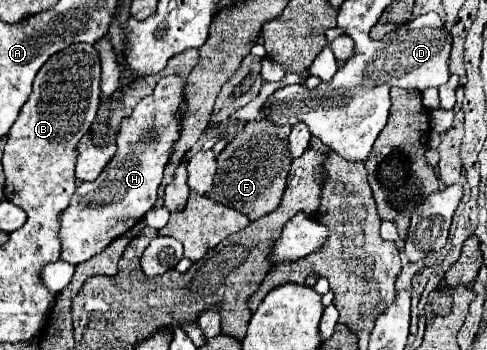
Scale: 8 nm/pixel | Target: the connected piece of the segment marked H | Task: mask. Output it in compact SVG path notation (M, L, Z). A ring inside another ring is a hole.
M165 76L157 82L155 92L147 98L143 98L131 116L123 118L121 130L117 134L117 154L113 160L105 166L105 170L99 174L95 182L83 182L77 186L71 204L63 214L59 216L59 240L61 240L61 260L69 264L79 264L89 260L91 256L103 252L119 234L125 234L131 230L155 204L157 200L157 188L163 178L163 168L171 154L171 144L179 138L179 126L177 126L177 112L183 106L183 94L181 94L181 78L177 76Z

